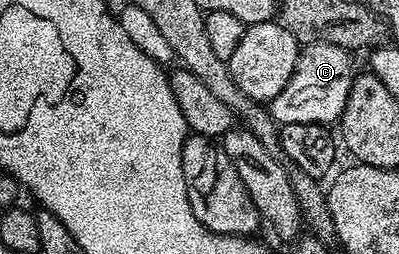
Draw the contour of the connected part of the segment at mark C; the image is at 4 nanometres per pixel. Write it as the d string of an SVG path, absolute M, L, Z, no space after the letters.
M310 45L301 52L294 73L282 91L270 102L270 112L277 125L314 123L325 127L339 122L351 93L354 73L349 50L336 45Z

